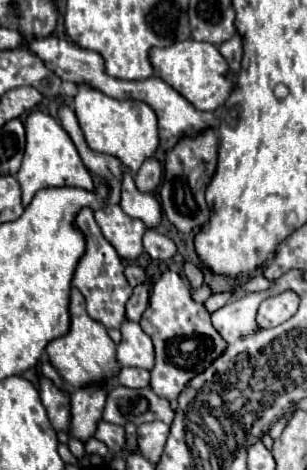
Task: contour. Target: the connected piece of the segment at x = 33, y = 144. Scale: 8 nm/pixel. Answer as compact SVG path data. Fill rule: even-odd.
M31 111L27 121L27 145L25 145L25 157L21 163L21 169L17 173L17 181L23 191L23 207L27 207L33 199L33 195L39 189L45 187L81 187L87 191L93 191L93 177L89 169L83 165L71 137L67 131L57 123L55 117L43 113L43 111Z

